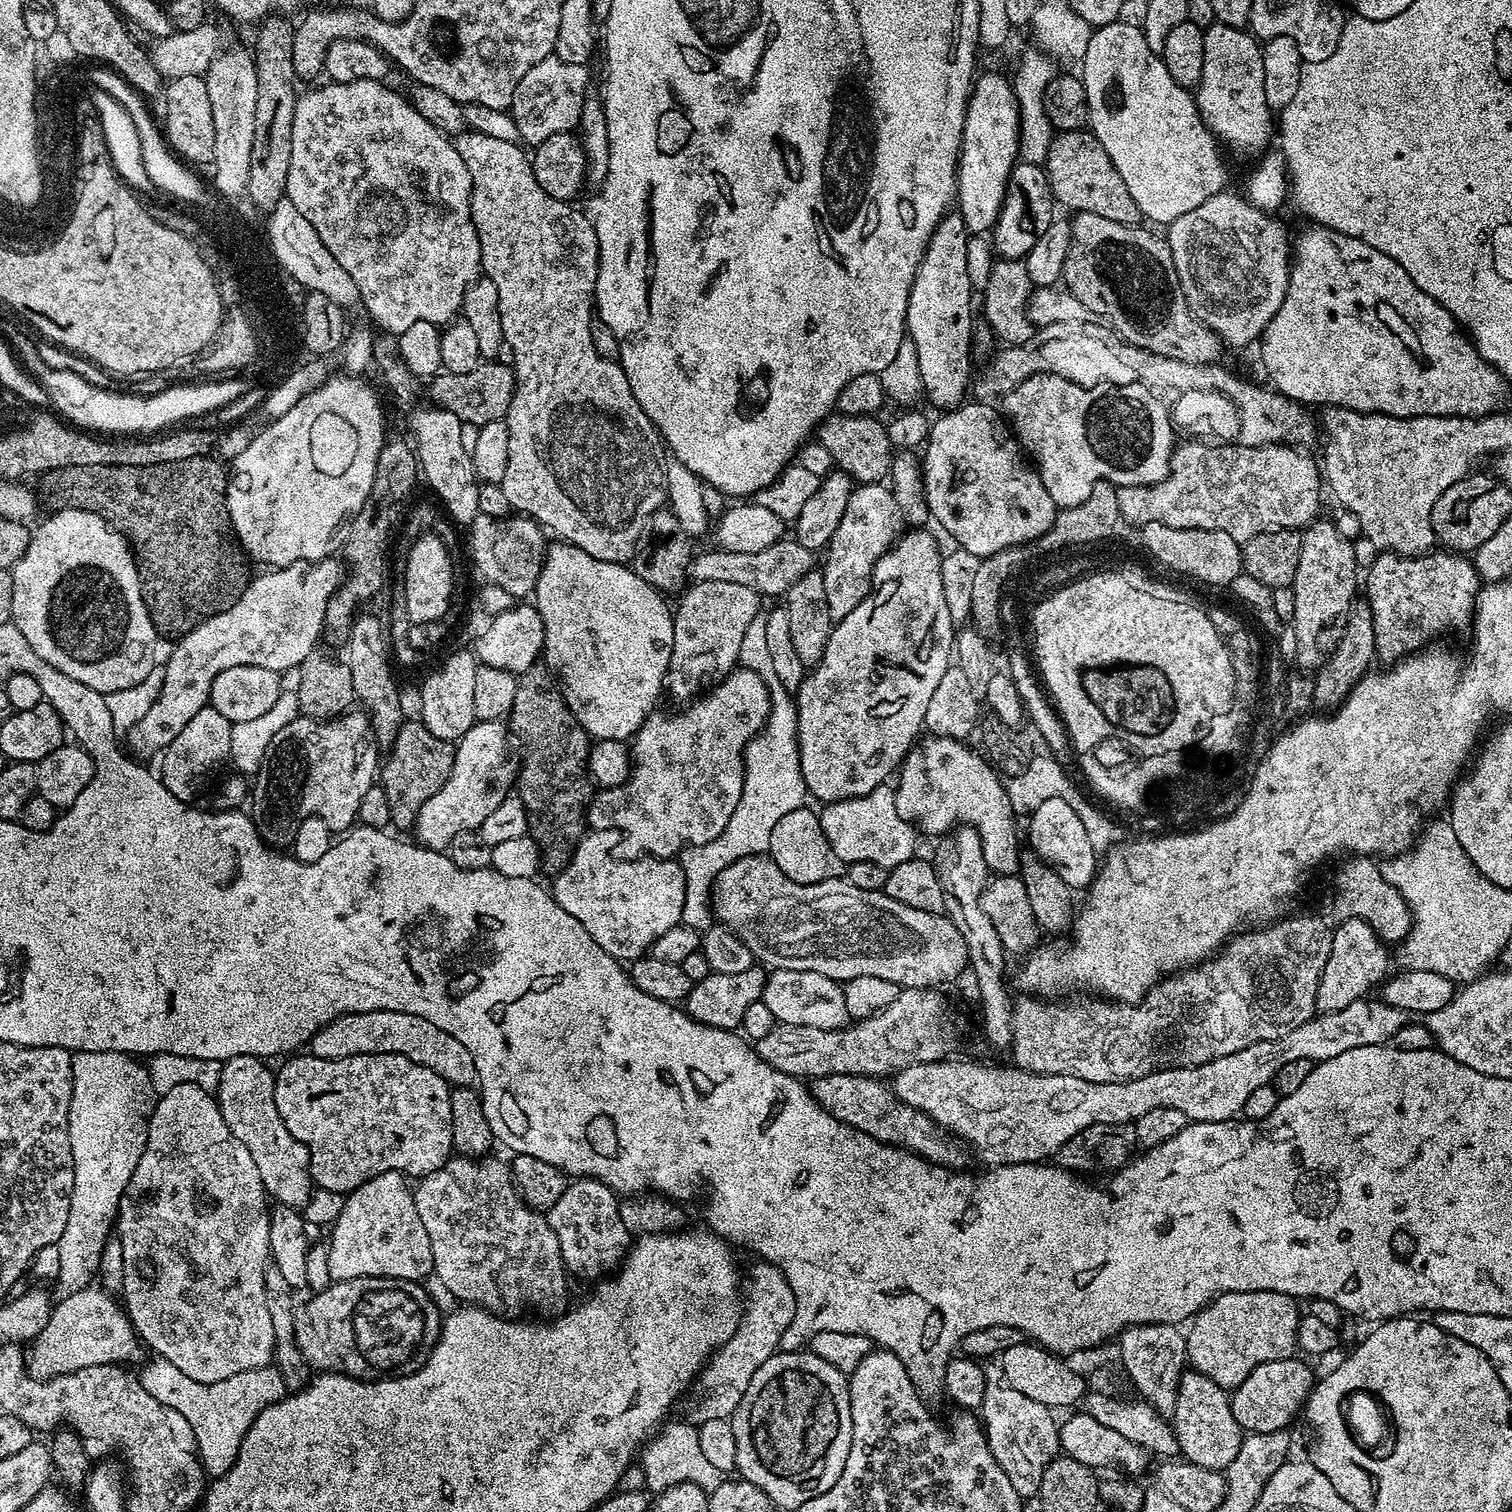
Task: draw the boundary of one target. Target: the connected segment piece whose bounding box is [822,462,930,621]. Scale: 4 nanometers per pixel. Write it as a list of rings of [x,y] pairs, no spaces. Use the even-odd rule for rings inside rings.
[[[893,463],[891,467],[892,492],[883,483],[860,484],[853,487],[846,514],[834,530],[832,543],[826,548],[828,561],[822,564],[826,582],[826,603],[830,606],[833,621],[846,618],[858,602],[867,598],[870,577],[876,561],[888,552],[907,528],[920,528],[930,515],[923,489],[923,475],[912,464]]]

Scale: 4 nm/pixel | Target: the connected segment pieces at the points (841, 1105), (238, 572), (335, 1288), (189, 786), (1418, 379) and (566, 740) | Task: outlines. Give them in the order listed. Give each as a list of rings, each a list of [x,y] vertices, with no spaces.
[[[856,1074],[817,1076],[811,1081],[810,1087],[816,1101],[832,1116],[870,1134],[875,1140],[881,1140],[884,1144],[895,1144],[898,1148],[907,1148],[909,1152],[915,1152],[917,1156],[924,1157],[932,1164],[941,1164],[944,1168],[963,1169],[965,1149],[929,1116],[914,1110],[914,1106],[903,1104],[889,1085],[887,1088],[878,1082],[877,1079]]]
[[[197,454],[152,466],[66,466],[51,468],[39,477],[38,500],[43,507],[45,504],[52,512],[74,507],[93,512],[128,537],[140,575],[142,598],[161,637],[185,636],[209,616],[241,603],[244,591],[250,587],[249,561],[238,547],[232,523],[227,516],[227,478],[220,477],[216,459],[212,454]]]
[[[363,1276],[353,1280],[337,1280],[329,1288],[319,1294],[313,1295],[304,1309],[295,1313],[296,1317],[296,1344],[303,1359],[316,1370],[327,1370],[329,1366],[336,1365],[350,1372],[356,1372],[356,1354],[350,1356],[352,1346],[352,1332],[350,1332],[350,1312],[356,1300],[362,1296],[364,1290],[376,1286],[376,1276]]]
[[[211,704],[205,705],[190,718],[160,756],[158,775],[170,794],[187,804],[193,801],[191,799],[201,790],[214,768],[229,759],[232,725]]]
[[[1308,226],[1300,237],[1294,240],[1294,259],[1290,264],[1288,282],[1284,289],[1284,300],[1277,313],[1264,329],[1262,339],[1259,341],[1260,356],[1264,359],[1264,368],[1273,380],[1275,391],[1288,396],[1305,406],[1322,404],[1321,406],[1336,405],[1340,408],[1349,408],[1352,411],[1392,416],[1487,416],[1493,411],[1492,403],[1495,400],[1504,400],[1508,396],[1509,381],[1496,367],[1488,363],[1475,343],[1458,327],[1458,322],[1437,300],[1430,298],[1410,278],[1410,274],[1394,258],[1374,250],[1366,242],[1356,236],[1349,236],[1347,231],[1323,226]]]
[[[532,666],[517,679],[514,706],[506,720],[511,731],[524,739],[524,761],[519,761],[514,788],[528,811],[530,835],[540,846],[543,867],[549,868],[552,874],[561,872],[572,857],[578,841],[585,835],[586,809],[594,797],[594,784],[586,767],[590,749],[588,731],[578,722],[578,718],[574,718],[559,683],[544,666]]]

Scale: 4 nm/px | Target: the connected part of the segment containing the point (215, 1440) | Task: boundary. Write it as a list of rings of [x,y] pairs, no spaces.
[[[156,1358],[153,1361],[152,1368],[139,1373],[140,1385],[146,1394],[162,1402],[162,1406],[170,1406],[170,1410],[178,1410],[178,1414],[186,1418],[190,1430],[194,1430],[200,1463],[212,1478],[225,1476],[231,1470],[248,1428],[264,1410],[286,1395],[283,1374],[276,1366],[244,1370],[242,1374],[222,1378],[222,1382],[203,1384],[194,1382],[194,1378],[186,1378],[186,1374],[169,1360]]]

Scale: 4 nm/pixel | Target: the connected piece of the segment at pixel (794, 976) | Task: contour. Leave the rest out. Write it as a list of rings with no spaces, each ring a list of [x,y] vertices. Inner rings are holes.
[[[773,969],[766,977],[761,999],[773,1011],[777,1023],[819,1029],[845,1027],[850,1020],[843,985],[817,971]]]

